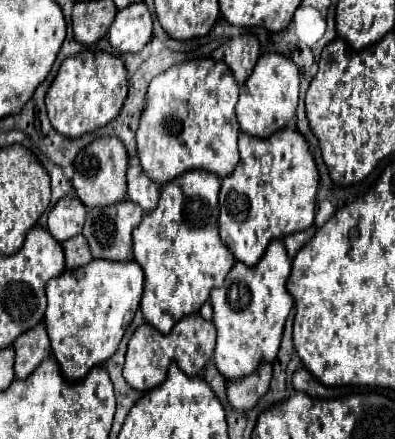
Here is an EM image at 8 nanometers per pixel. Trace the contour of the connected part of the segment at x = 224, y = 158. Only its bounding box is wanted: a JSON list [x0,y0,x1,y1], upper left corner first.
[137,58,239,186]

